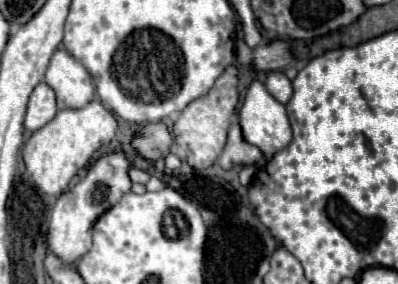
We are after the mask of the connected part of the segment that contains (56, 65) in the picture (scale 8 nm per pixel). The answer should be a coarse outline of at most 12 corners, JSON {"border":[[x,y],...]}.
{"border":[[55,50],[45,82],[57,106],[95,98],[93,78],[67,50]]}

